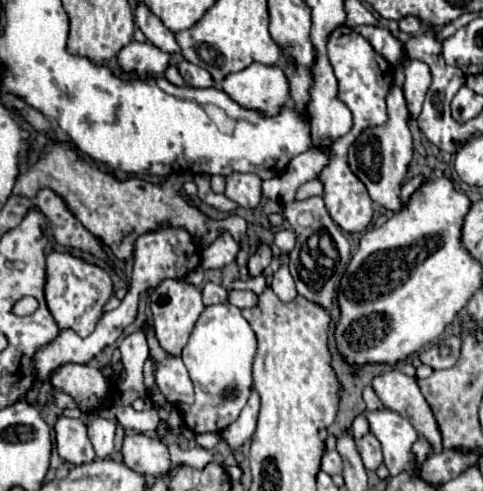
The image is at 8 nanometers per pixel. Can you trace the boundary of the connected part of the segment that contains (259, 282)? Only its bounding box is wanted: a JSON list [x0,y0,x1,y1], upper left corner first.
[230,277,267,295]

